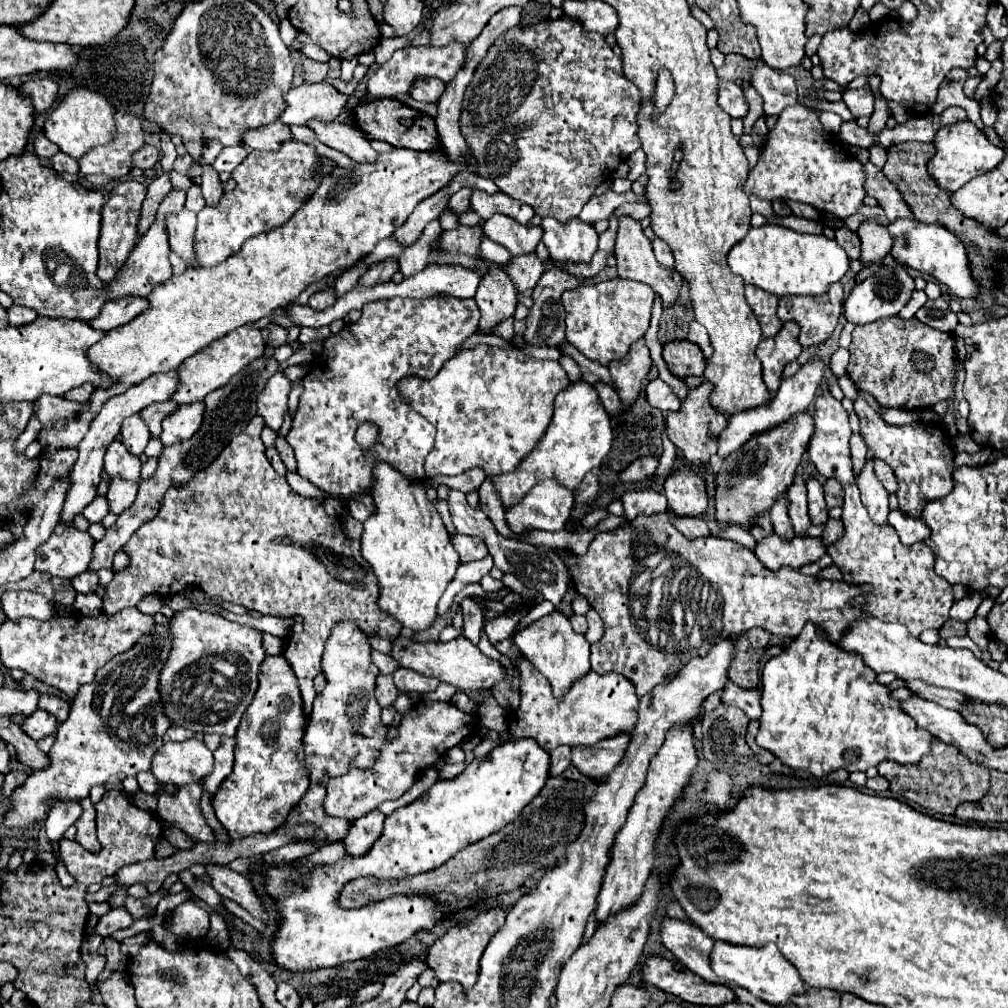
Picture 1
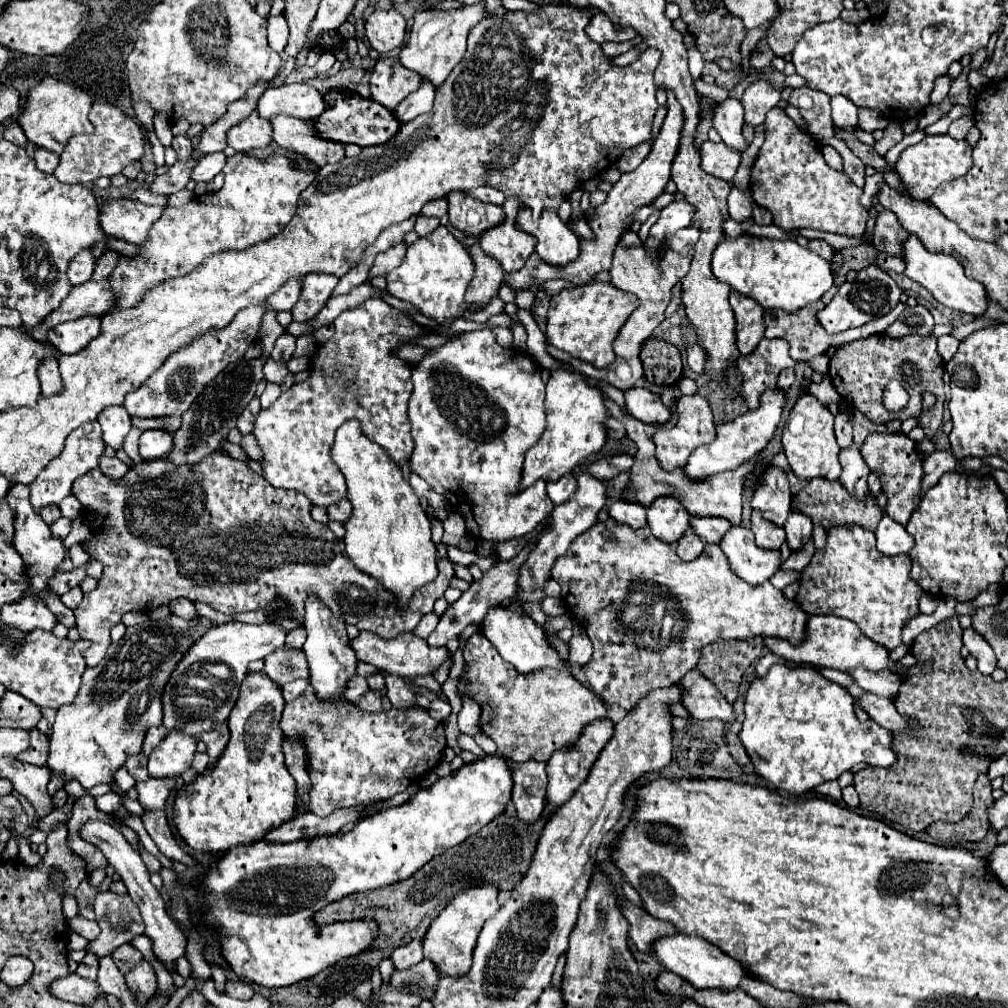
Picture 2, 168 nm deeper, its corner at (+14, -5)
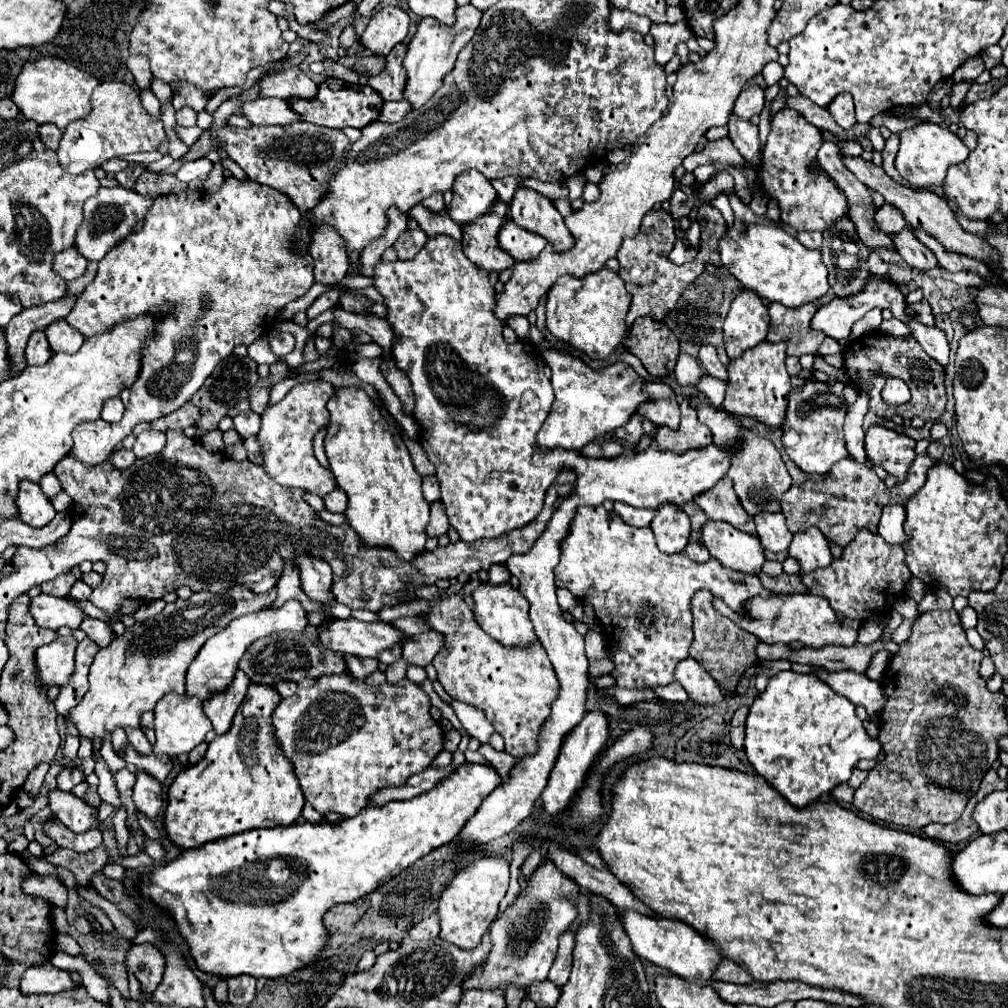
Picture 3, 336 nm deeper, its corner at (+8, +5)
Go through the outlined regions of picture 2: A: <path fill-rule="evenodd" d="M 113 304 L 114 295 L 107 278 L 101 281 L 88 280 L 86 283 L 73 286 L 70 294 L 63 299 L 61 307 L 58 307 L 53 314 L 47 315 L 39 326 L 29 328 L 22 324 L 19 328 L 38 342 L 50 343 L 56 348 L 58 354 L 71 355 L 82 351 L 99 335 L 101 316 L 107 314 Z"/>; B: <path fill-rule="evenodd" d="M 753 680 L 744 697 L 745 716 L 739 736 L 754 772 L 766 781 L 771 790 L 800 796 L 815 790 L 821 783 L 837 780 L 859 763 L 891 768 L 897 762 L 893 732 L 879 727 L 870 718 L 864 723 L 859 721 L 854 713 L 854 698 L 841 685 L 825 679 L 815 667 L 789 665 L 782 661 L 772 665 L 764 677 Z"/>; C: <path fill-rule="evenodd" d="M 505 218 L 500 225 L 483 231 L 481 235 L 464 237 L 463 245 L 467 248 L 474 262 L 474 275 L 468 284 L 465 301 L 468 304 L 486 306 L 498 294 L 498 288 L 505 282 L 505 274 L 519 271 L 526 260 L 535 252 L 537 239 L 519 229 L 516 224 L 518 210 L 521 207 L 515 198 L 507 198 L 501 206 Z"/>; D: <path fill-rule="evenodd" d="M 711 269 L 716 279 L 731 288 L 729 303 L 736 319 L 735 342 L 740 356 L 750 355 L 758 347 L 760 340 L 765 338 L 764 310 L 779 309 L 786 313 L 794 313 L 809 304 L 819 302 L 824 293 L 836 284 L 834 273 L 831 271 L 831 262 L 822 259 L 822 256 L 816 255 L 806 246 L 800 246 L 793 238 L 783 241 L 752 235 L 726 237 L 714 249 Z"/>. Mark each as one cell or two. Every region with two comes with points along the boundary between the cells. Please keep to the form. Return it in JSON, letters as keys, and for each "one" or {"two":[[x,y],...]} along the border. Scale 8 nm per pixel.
{"A":{"two":[[100,316],[87,315],[56,324],[47,332],[47,341]]},"B":"one","C":{"two":[[466,247],[476,243],[501,264],[505,273]]},"D":{"two":[[731,290],[737,290],[746,296],[750,296],[764,309]]}}

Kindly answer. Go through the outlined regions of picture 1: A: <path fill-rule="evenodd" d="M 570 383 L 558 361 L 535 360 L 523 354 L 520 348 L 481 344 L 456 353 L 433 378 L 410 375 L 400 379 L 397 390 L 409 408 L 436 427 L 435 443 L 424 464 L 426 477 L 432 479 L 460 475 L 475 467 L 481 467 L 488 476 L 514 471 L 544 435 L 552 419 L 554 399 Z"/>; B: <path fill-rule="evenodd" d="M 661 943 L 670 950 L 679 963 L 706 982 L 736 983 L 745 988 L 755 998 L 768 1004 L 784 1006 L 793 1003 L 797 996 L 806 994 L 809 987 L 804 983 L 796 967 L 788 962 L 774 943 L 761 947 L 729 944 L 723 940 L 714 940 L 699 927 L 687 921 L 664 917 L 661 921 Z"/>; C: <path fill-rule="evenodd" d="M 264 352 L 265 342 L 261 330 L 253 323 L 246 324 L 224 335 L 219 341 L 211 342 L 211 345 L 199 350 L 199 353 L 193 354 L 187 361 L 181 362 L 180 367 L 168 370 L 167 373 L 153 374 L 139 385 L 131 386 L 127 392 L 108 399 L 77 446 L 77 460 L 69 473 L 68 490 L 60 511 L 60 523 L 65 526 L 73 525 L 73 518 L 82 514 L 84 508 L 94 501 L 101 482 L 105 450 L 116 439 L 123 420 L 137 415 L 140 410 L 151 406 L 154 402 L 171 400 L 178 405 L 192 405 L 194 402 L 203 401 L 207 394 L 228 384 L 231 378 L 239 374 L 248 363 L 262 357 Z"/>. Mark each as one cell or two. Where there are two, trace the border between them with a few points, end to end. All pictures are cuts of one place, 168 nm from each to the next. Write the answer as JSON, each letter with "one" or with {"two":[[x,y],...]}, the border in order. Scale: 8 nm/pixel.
{"A":"one","B":{"two":[[715,940],[708,962],[711,969],[728,982]]},"C":{"two":[[179,367],[176,388],[172,393],[171,399]]}}

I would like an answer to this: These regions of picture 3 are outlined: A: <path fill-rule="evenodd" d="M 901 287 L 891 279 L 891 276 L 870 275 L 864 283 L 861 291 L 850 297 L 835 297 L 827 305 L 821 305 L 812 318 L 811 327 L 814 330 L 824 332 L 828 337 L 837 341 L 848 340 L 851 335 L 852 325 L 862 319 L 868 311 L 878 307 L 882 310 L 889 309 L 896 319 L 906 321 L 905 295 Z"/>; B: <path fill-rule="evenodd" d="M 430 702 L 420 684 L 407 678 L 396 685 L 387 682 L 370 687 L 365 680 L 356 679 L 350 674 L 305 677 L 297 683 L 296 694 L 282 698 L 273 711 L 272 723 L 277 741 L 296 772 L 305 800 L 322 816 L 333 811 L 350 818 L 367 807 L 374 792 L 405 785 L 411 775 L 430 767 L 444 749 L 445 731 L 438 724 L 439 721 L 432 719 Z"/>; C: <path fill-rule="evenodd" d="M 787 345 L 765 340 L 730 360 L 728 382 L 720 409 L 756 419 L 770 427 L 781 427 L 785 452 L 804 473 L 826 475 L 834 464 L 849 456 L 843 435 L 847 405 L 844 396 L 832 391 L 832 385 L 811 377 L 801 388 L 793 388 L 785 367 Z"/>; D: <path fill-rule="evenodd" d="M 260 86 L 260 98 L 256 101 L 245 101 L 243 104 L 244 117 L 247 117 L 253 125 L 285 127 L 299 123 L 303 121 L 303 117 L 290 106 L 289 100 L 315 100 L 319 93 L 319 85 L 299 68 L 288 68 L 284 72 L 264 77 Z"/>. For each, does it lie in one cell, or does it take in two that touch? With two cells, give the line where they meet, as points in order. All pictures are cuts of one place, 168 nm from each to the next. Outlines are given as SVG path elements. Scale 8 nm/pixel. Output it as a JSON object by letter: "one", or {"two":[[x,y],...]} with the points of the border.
{"A":"one","B":"one","C":{"two":[[793,388],[787,394],[786,411],[781,426]]},"D":{"two":[[260,97],[279,97],[288,100]]}}

